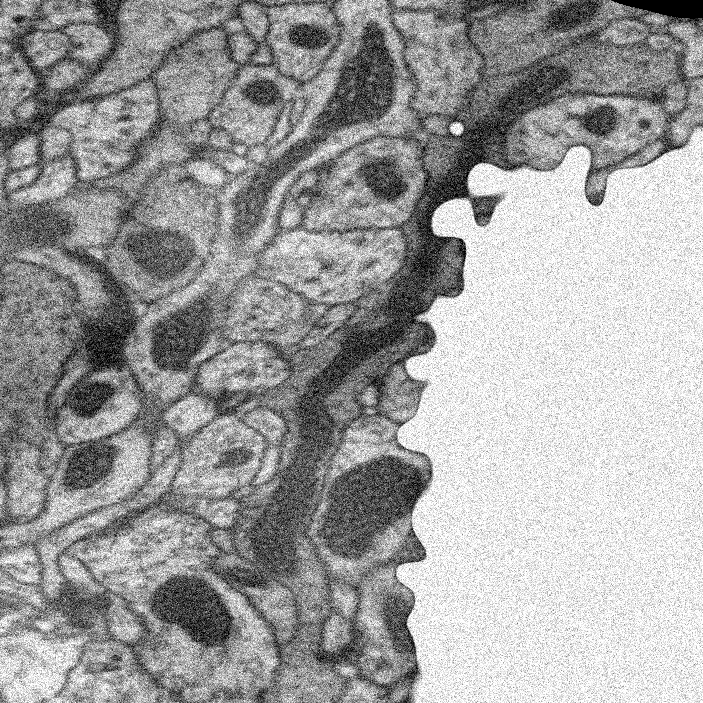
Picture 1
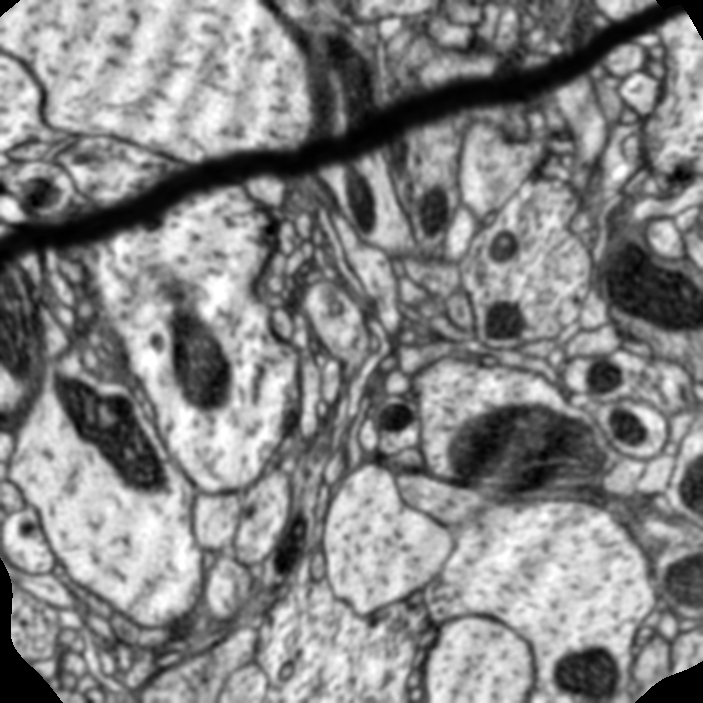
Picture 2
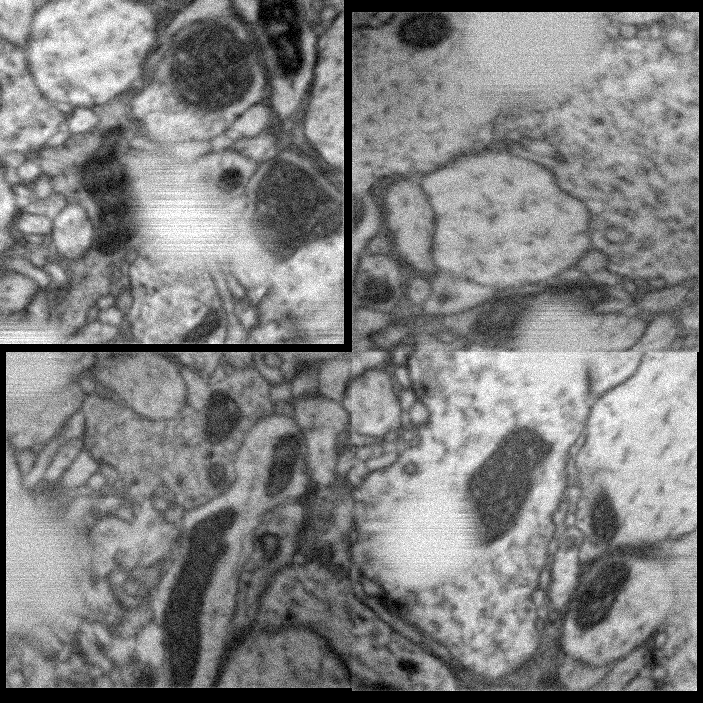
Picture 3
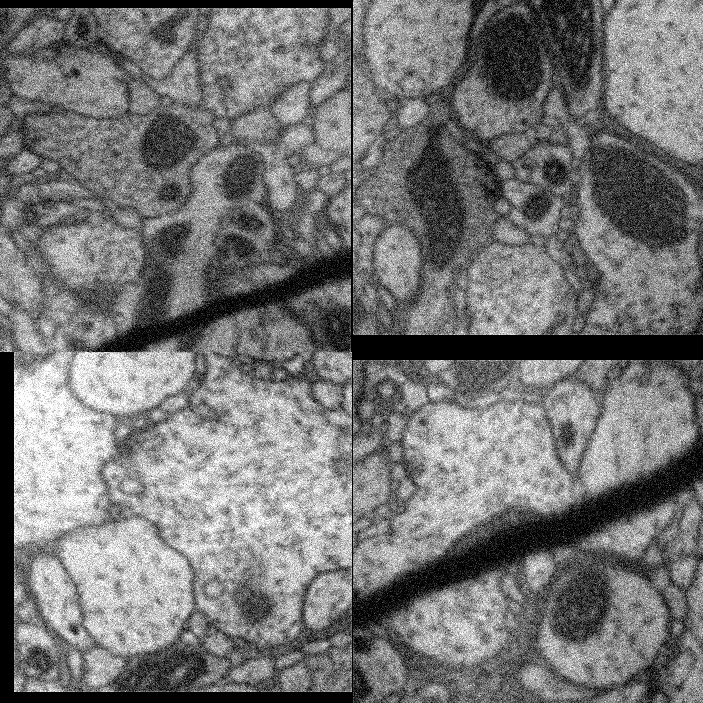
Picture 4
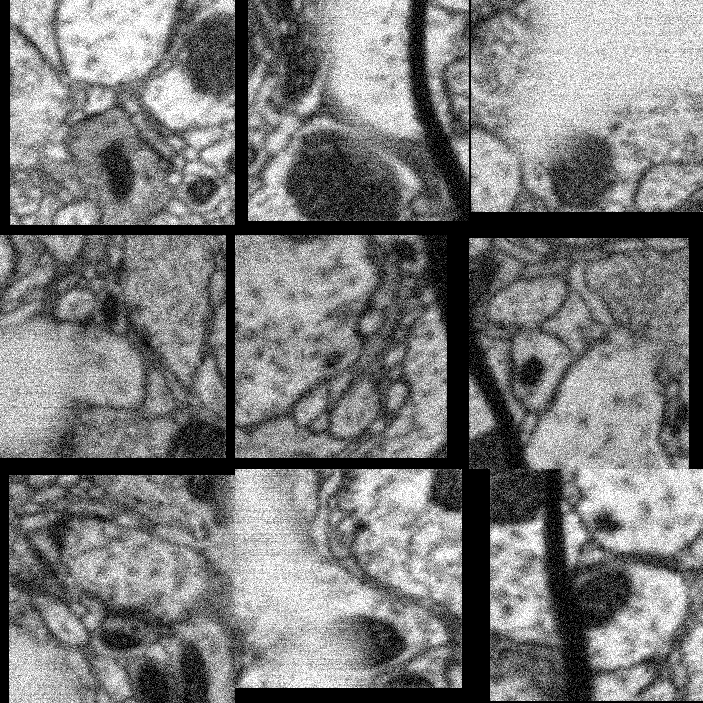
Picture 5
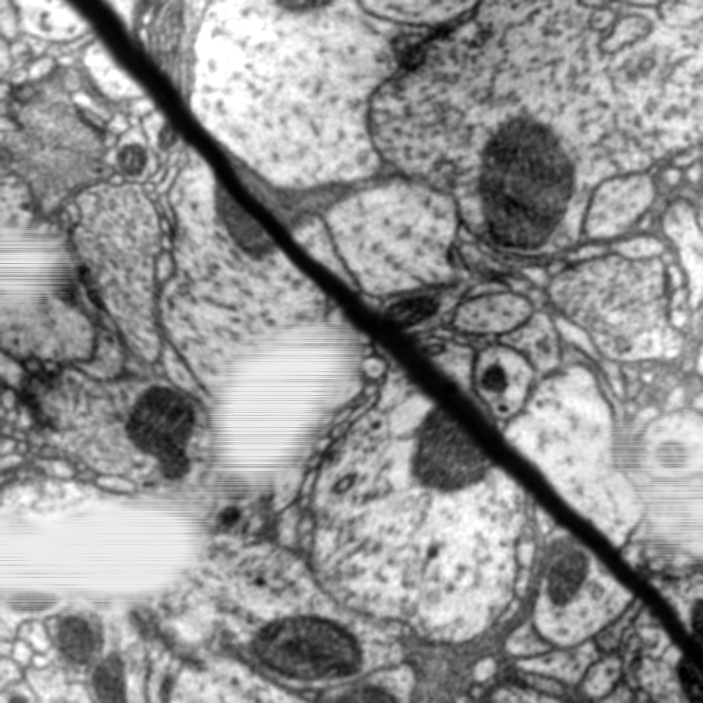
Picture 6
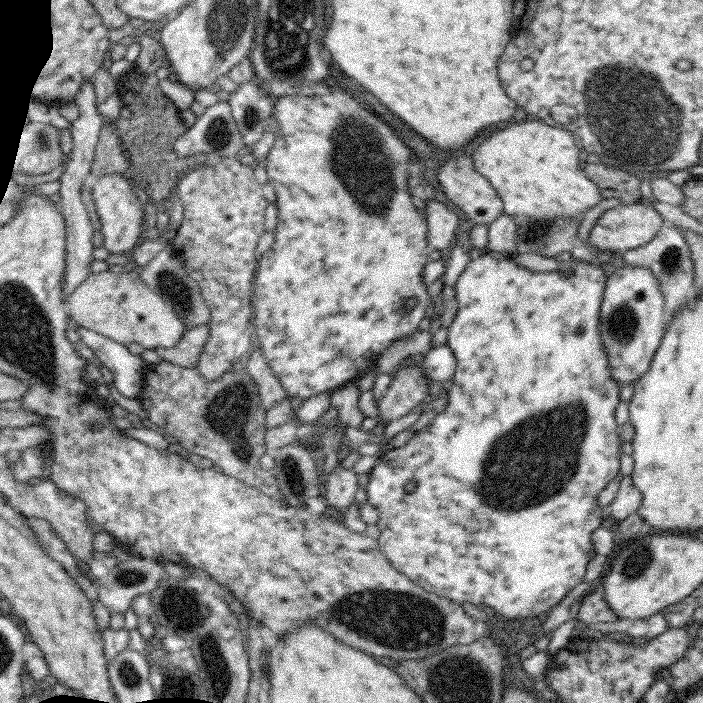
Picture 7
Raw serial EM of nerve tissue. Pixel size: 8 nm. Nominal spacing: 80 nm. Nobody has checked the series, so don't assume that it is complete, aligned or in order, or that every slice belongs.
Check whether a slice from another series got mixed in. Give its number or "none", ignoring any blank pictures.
1

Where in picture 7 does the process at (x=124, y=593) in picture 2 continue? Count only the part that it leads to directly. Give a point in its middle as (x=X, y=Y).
(x=694, y=463)

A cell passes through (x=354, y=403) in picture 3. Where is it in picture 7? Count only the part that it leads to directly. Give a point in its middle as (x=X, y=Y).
(x=408, y=388)

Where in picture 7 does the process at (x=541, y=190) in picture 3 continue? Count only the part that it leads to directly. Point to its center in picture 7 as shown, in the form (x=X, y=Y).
(x=533, y=164)

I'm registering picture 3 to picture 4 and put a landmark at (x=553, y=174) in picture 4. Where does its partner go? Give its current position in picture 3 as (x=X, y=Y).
(x=222, y=192)

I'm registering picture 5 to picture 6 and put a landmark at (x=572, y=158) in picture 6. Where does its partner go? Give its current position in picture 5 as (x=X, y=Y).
(x=628, y=147)

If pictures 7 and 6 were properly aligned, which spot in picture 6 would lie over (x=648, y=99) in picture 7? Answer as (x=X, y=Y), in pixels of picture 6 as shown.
(x=547, y=150)

